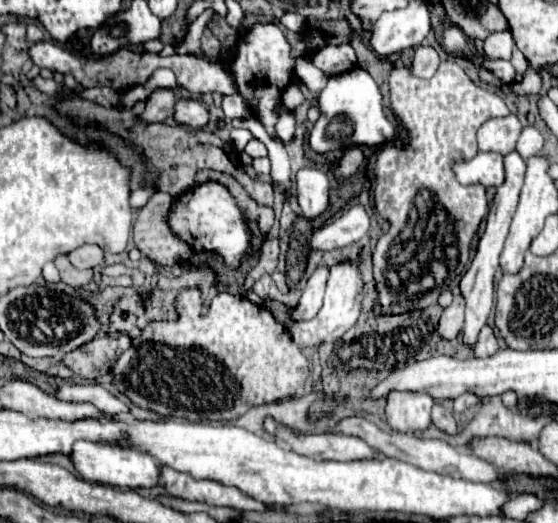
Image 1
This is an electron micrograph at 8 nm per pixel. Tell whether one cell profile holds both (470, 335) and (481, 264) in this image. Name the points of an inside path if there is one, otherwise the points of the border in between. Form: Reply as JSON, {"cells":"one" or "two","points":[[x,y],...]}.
{"cells":"one","points":[[479,323],[484,305]]}

